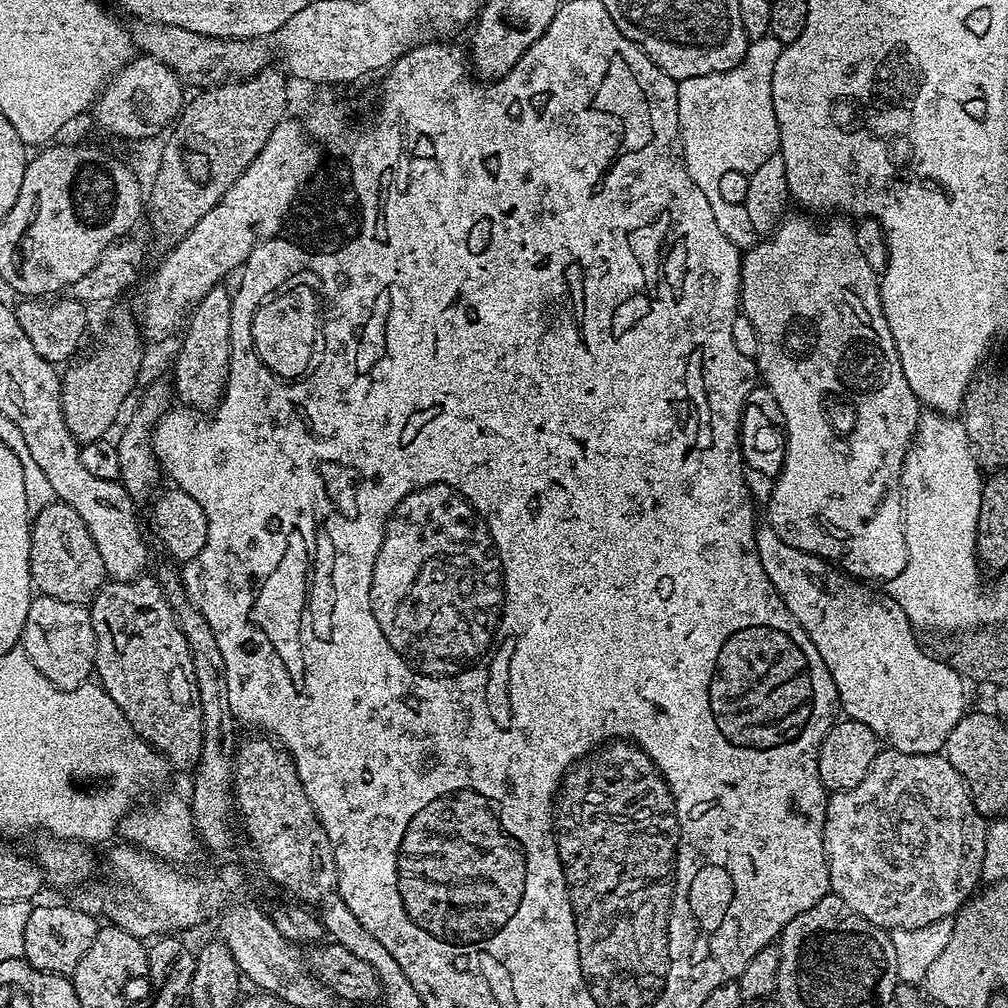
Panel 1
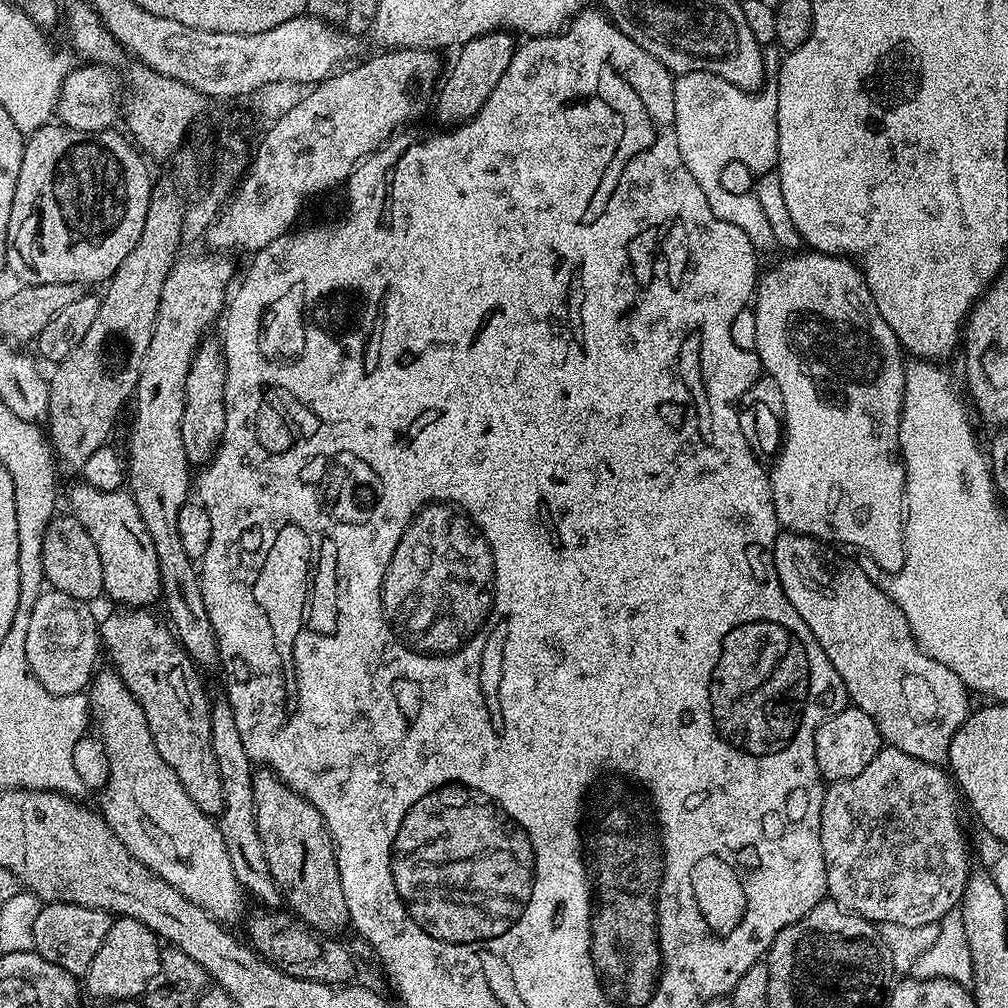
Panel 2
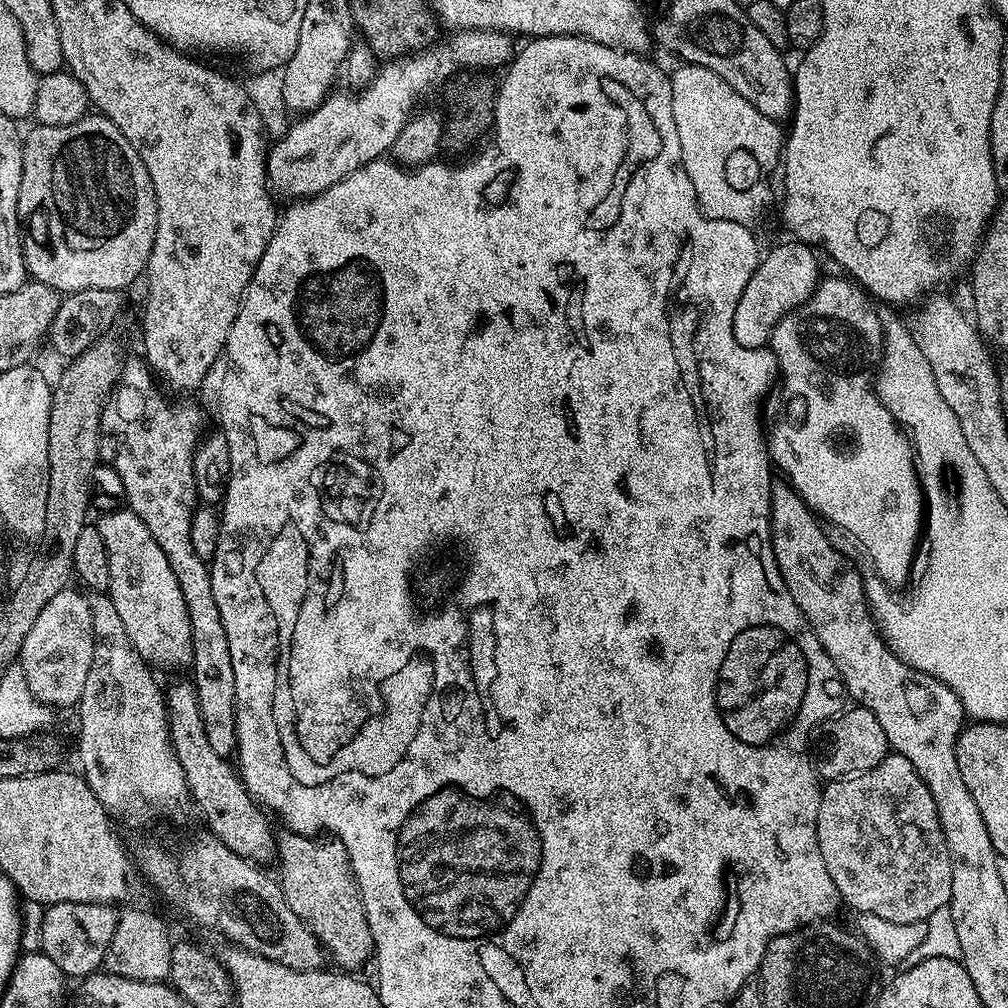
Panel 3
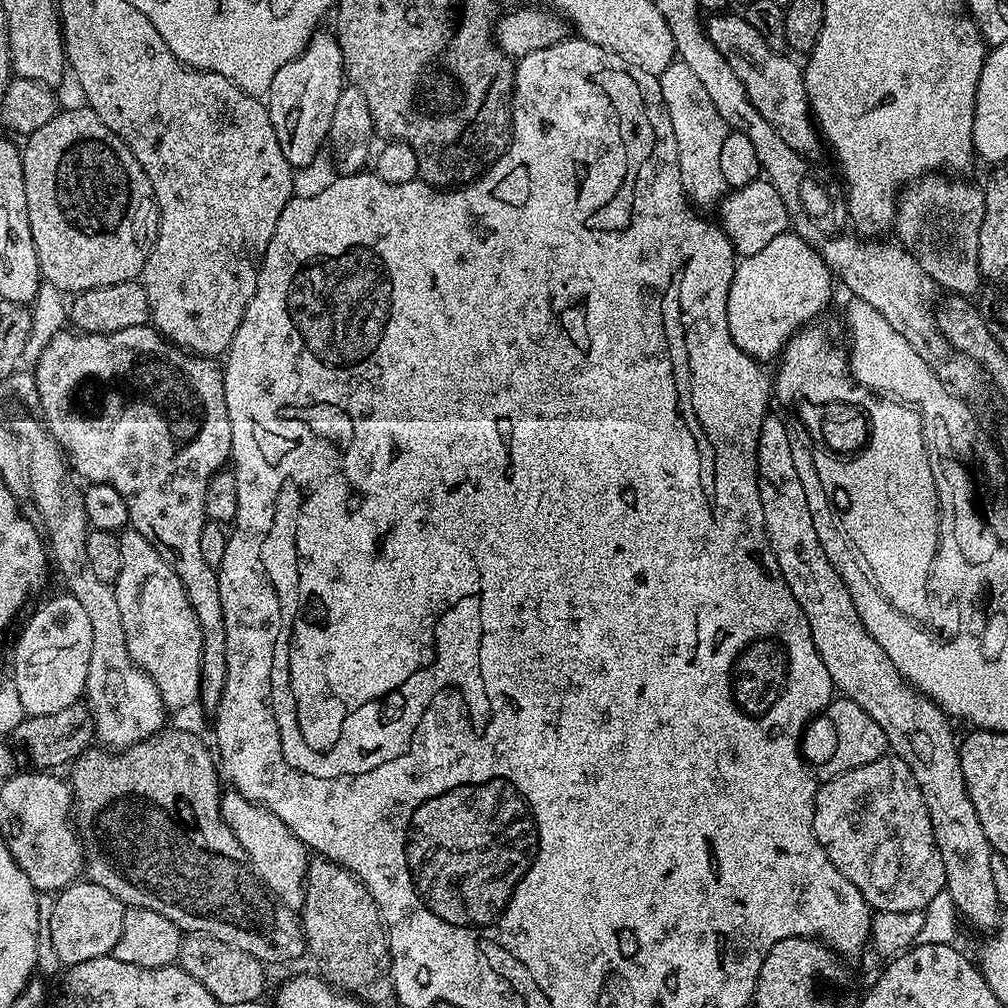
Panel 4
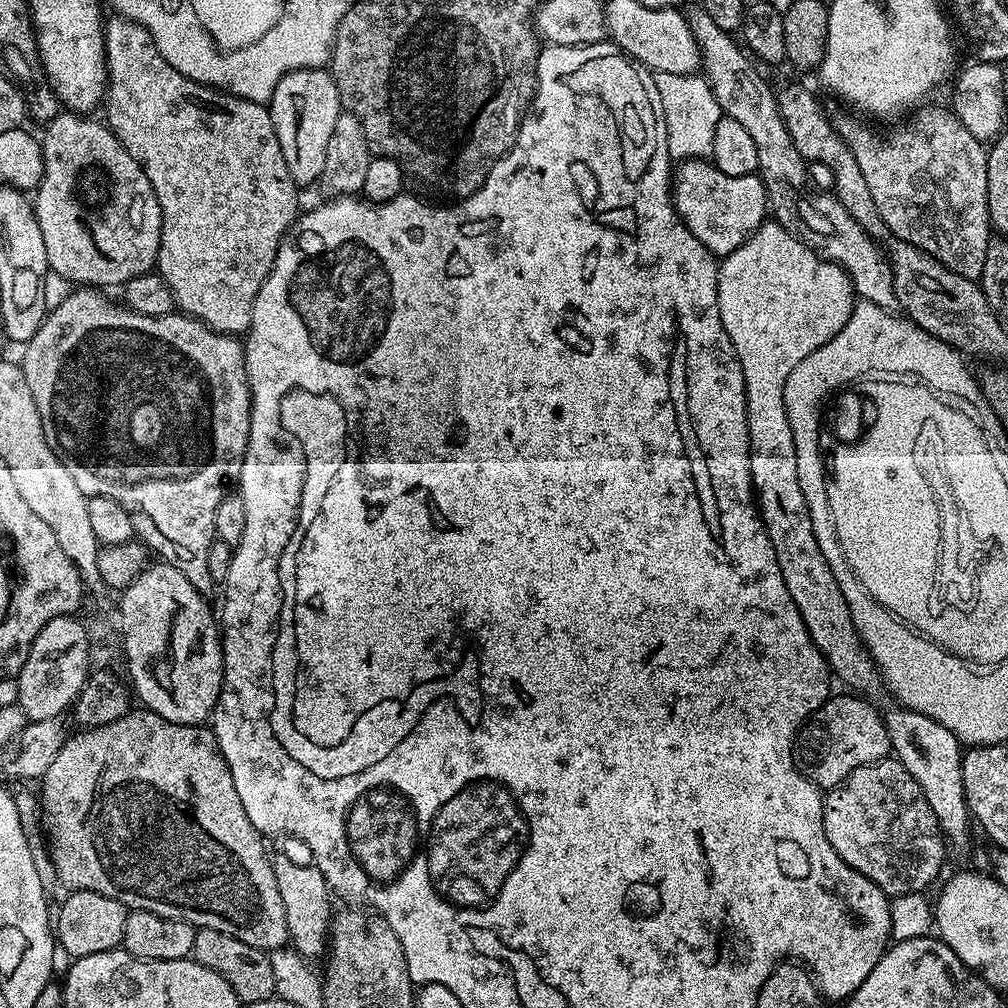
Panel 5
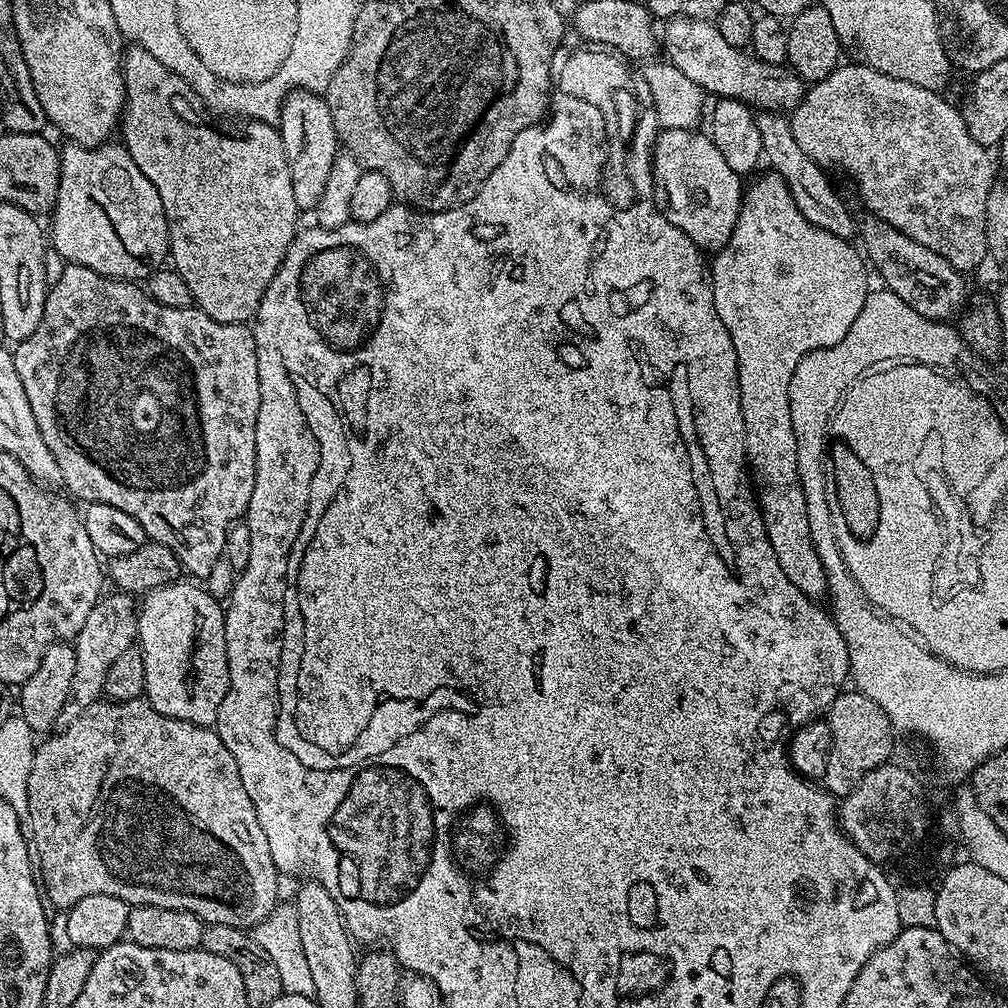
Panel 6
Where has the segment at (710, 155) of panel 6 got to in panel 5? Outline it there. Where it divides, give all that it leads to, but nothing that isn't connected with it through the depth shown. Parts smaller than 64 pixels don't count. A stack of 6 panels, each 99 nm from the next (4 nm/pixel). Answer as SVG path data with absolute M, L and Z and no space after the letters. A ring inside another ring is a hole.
M707 159L683 161L674 172L674 207L685 226L717 258L729 256L734 242L743 241L765 223L770 197L759 175L727 176Z

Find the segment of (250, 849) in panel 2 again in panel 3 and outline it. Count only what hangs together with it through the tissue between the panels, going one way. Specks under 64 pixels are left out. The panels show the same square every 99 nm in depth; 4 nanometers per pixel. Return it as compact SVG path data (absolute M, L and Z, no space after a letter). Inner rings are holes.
M143 359L123 361L120 379L100 415L100 460L114 470L118 470L118 478L122 478L122 486L126 486L126 504L154 534L154 542L162 546L166 558L170 562L170 570L174 570L174 578L178 578L178 586L182 586L182 598L186 598L186 614L190 614L190 642L192 643L192 662L190 679L196 687L198 710L202 714L202 730L206 730L206 738L210 746L219 756L231 757L236 751L238 730L236 729L236 691L234 690L234 666L230 663L230 642L226 639L226 626L222 626L222 614L218 614L218 602L214 602L214 586L212 585L211 567L194 550L194 542L190 542L190 526L192 514L198 507L196 483L192 473L192 455L202 439L200 427L204 424L204 412L188 398L180 398L177 404L168 408L166 401L160 397L161 385L151 368Z

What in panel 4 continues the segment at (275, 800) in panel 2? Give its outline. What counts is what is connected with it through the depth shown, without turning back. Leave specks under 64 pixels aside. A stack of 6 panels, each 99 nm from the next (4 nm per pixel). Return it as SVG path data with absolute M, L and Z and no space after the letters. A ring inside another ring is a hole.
M312 858L308 861L308 877L304 879L304 907L299 909L299 919L302 921L304 930L304 939L306 941L307 951L312 952L314 959L320 963L319 971L322 973L325 980L332 985L333 988L346 992L350 996L355 996L357 1000L364 1001L365 1005L372 1006L372 1004L388 1004L393 1003L394 993L392 990L392 959L388 953L388 933L384 930L384 919L380 917L378 906L374 902L374 898L368 893L368 889L364 887L361 880L356 879L347 868L337 864L335 860L327 858Z

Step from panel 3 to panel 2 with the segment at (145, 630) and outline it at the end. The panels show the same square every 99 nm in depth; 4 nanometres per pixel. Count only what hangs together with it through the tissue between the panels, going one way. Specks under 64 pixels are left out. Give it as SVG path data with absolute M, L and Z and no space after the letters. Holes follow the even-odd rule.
M77 482L68 492L68 504L71 515L90 534L94 546L98 550L98 558L102 558L102 578L104 579L104 592L112 600L117 600L117 605L130 608L144 608L161 599L160 571L158 570L158 554L154 554L154 542L146 530L146 522L142 522L142 514L138 514L138 506L134 498L127 491L98 490L94 486Z

